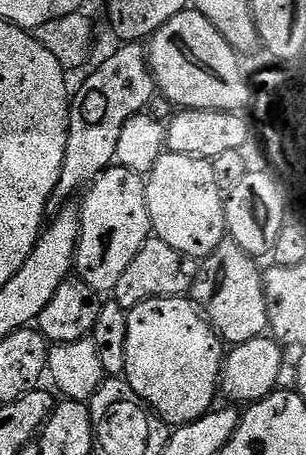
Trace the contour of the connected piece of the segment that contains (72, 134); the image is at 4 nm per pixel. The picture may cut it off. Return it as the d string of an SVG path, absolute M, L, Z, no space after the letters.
M121 44L110 58L101 62L101 67L86 80L85 86L76 87L69 103L69 135L67 136L67 152L63 156L63 172L59 176L59 184L52 196L54 203L65 204L72 194L80 195L101 175L104 170L114 165L119 144L119 132L123 132L123 124L131 120L131 116L148 111L149 102L155 93L153 71L149 68L147 50L141 44Z

